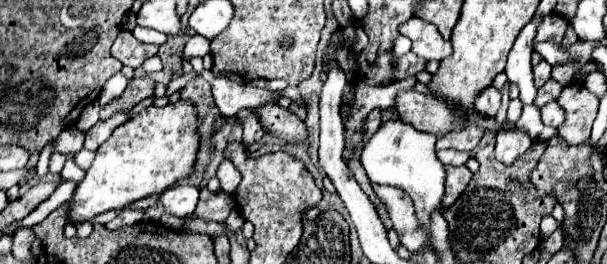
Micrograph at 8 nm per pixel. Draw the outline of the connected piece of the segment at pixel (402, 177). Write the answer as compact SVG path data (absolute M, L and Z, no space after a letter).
M387 120L381 124L377 134L373 134L361 150L361 164L373 184L389 184L403 188L415 202L417 218L427 224L431 212L441 208L441 198L445 190L445 166L435 154L437 138L427 132L415 130L411 124L401 120Z

